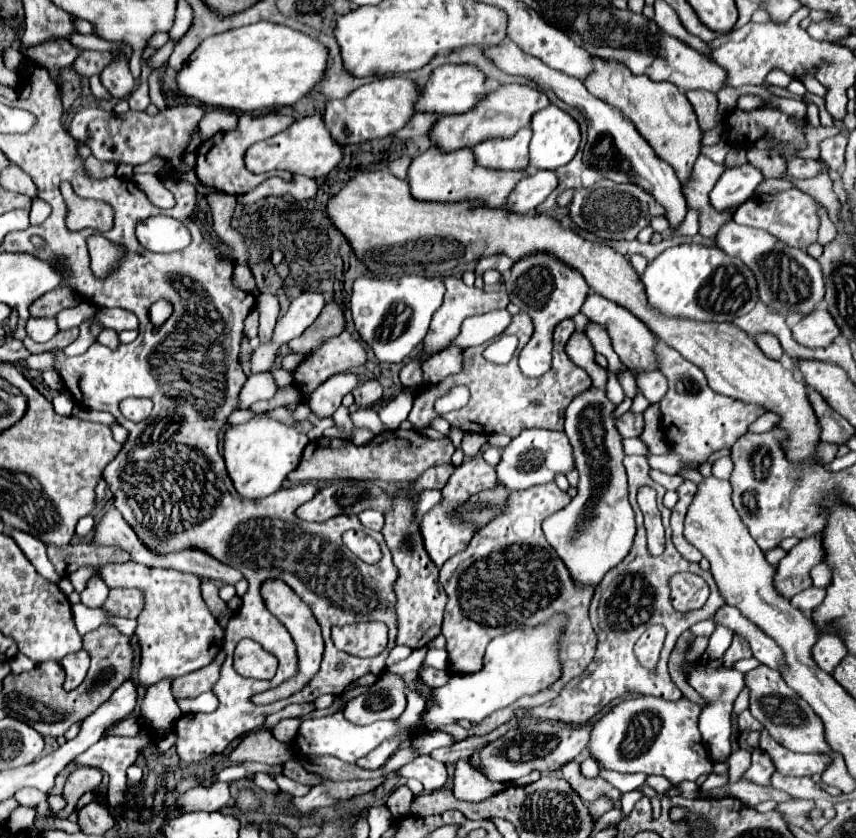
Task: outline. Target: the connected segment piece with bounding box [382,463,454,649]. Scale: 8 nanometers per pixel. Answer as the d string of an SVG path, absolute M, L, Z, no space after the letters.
M436 465L424 475L420 475L408 489L400 489L394 493L396 505L392 505L392 513L384 513L384 527L382 535L384 541L392 553L394 565L398 567L400 575L394 581L394 593L396 593L396 619L398 619L398 635L396 643L406 645L410 649L426 647L430 641L434 641L440 635L440 625L444 617L446 607L446 593L438 581L438 567L428 557L424 543L420 539L420 519L416 517L416 495L420 495L426 489L442 489L448 481L448 477L454 473L454 465Z

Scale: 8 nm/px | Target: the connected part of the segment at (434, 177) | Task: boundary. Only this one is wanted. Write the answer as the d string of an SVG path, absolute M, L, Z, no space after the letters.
M430 147L428 151L420 153L412 159L408 171L410 191L420 201L464 201L464 199L482 199L490 207L506 205L508 195L516 187L520 179L528 175L528 169L518 171L498 171L498 169L484 169L476 165L474 153L470 147L456 149L454 153L444 153L440 147Z

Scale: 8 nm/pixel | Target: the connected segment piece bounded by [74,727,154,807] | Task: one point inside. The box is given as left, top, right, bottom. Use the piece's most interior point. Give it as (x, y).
(114, 755)

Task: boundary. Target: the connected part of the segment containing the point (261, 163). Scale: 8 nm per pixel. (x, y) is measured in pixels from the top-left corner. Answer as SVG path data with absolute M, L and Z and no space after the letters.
M316 113L316 115L302 117L286 131L252 145L246 151L244 161L252 173L266 173L266 171L274 171L274 169L284 169L290 173L318 179L318 177L326 177L334 167L338 167L338 163L342 159L344 159L344 147L332 139L332 135L328 133L328 129L324 125L322 115Z

